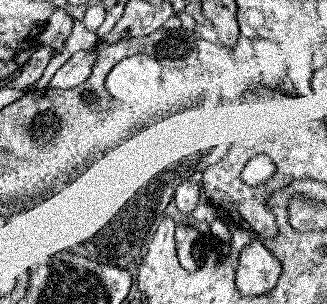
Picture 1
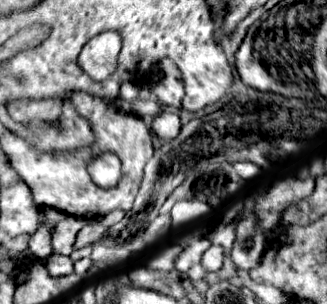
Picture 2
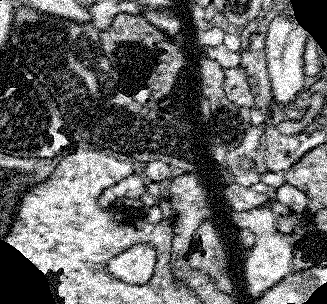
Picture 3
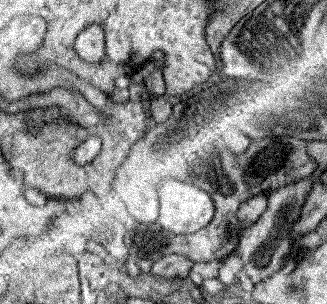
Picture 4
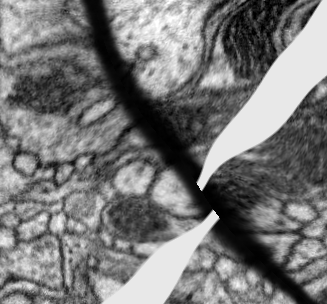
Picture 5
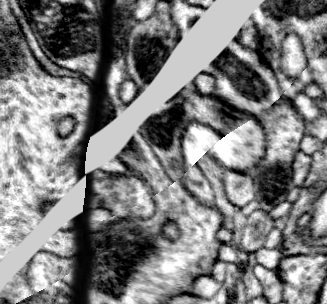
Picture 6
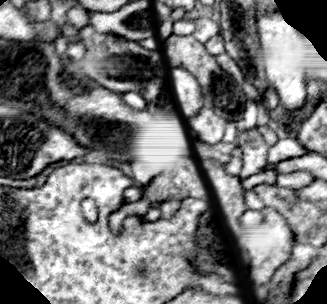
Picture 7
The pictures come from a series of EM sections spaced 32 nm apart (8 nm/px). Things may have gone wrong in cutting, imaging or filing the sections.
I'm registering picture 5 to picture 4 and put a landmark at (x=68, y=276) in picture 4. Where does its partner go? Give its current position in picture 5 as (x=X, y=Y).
(x=51, y=252)

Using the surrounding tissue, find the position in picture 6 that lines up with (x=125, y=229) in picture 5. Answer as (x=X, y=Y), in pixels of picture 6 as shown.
(x=281, y=191)

